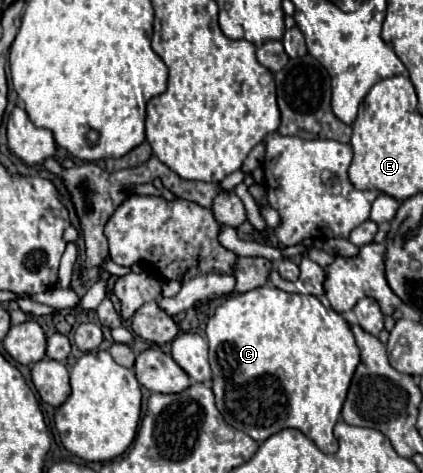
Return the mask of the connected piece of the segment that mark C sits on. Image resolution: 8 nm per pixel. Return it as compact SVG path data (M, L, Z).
M260 286L228 296L210 316L206 336L210 344L216 408L232 428L246 432L256 442L264 442L274 432L296 428L322 452L338 452L338 440L334 438L332 428L340 420L350 380L360 364L360 350L342 314L324 306L316 296L288 294L274 286Z

